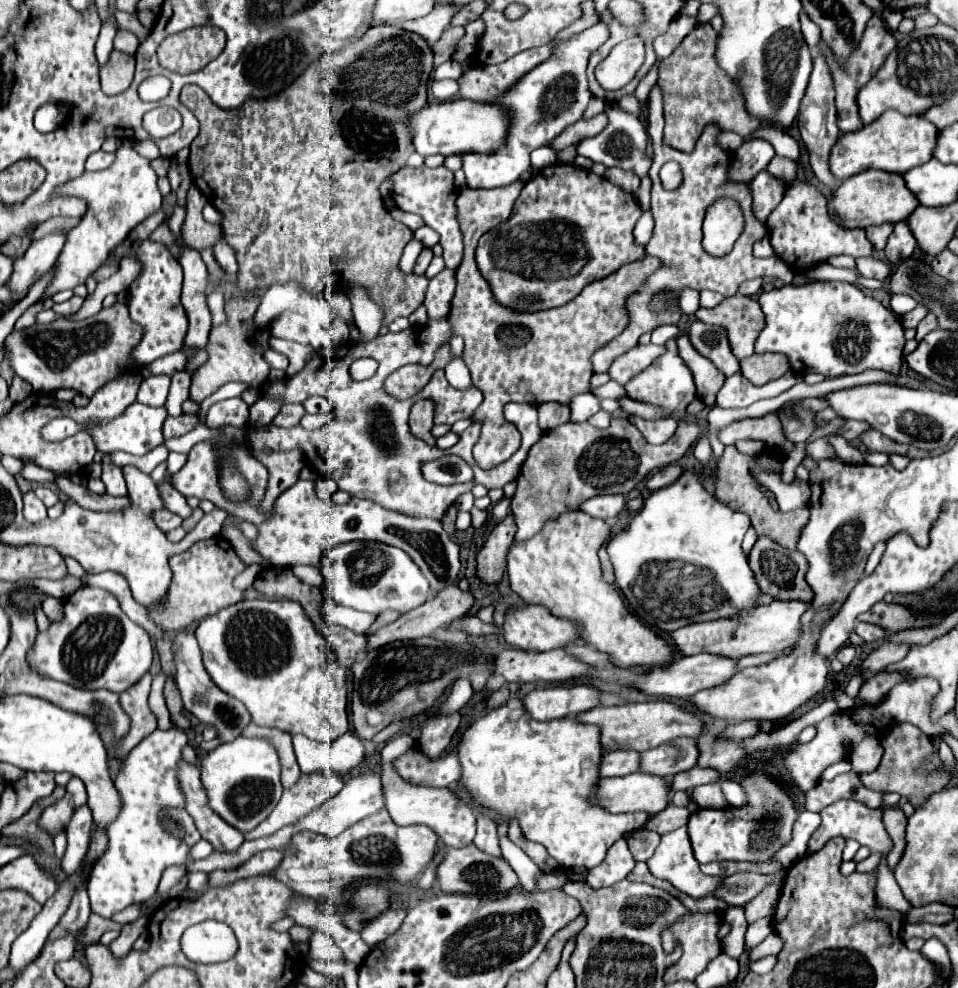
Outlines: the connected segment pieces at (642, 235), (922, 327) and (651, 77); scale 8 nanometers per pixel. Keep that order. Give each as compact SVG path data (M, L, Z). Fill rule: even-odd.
M645 211L641 215L641 219L637 221L637 227L635 227L633 235L635 235L637 243L645 245L651 239L651 233L653 233L653 215L651 215L651 211Z
M929 313L929 315L925 315L925 317L923 317L923 321L917 325L917 337L915 337L915 339L919 341L919 339L921 339L921 337L925 337L927 333L931 333L933 329L937 329L937 319Z
M653 65L653 67L649 69L647 77L637 85L637 89L635 89L635 97L637 97L639 103L645 103L645 101L647 101L651 87L657 83L657 71L659 71L659 69L655 69L655 65Z

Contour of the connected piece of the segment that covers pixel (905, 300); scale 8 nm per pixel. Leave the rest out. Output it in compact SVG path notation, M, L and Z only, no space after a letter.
M891 295L891 309L897 315L905 315L907 311L913 311L917 307L915 299L909 295Z

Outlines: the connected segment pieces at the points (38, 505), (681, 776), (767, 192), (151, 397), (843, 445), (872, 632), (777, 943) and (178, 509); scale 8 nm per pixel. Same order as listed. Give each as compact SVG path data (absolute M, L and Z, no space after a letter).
M29 491L29 493L23 497L23 503L25 503L23 513L25 513L25 517L27 517L29 521L35 523L35 521L41 521L41 519L47 517L47 507L41 503L41 499L37 499L35 491Z
M693 767L689 771L677 773L673 783L671 783L671 789L673 791L693 791L699 785L719 781L719 777L721 777L721 773L717 769L711 769L711 767Z
M761 171L753 181L751 181L751 191L753 191L753 213L757 219L765 221L771 211L781 203L783 199L783 189L787 189L787 183L781 183L779 179L773 179L769 171Z
M160 374L143 379L139 393L137 393L137 401L143 405L149 405L149 407L163 407L168 396L170 377L166 374Z
M833 437L831 445L835 447L837 457L843 461L849 461L849 463L865 463L865 457L871 453L871 451L859 451L857 447L849 445L843 437Z
M857 623L855 631L859 633L859 637L865 641L865 643L873 643L873 641L881 641L885 637L885 629L883 627L877 627L873 623Z
M771 933L763 943L759 943L759 945L751 951L751 961L757 961L757 959L761 959L761 957L765 957L765 955L777 955L777 953L781 951L781 947L783 947L783 939L781 939L779 935Z
M165 473L163 483L159 485L159 489L161 489L161 499L163 499L165 509L169 509L171 513L179 515L181 519L187 519L187 517L193 513L193 509L187 505L187 499L185 499L179 491L175 491L175 489L171 487L167 473Z

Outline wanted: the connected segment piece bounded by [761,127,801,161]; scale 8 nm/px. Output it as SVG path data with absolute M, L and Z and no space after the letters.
M777 127L771 129L771 133L763 133L761 139L773 139L771 145L775 147L777 155L783 155L783 157L789 157L789 159L795 159L799 157L801 153L801 147L799 147L799 141L795 137L791 137L787 131L777 131Z

